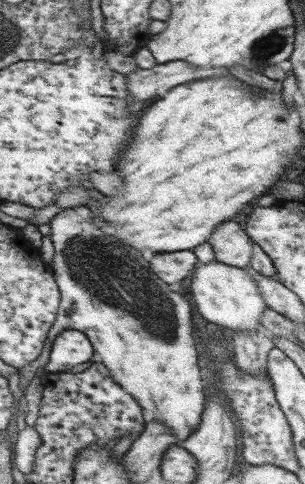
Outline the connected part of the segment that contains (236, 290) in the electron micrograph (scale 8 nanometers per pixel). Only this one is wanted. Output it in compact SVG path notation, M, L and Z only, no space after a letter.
M217 260L203 263L196 269L191 285L195 304L207 320L229 328L239 328L241 331L263 328L259 317L268 307L253 276L244 269Z

